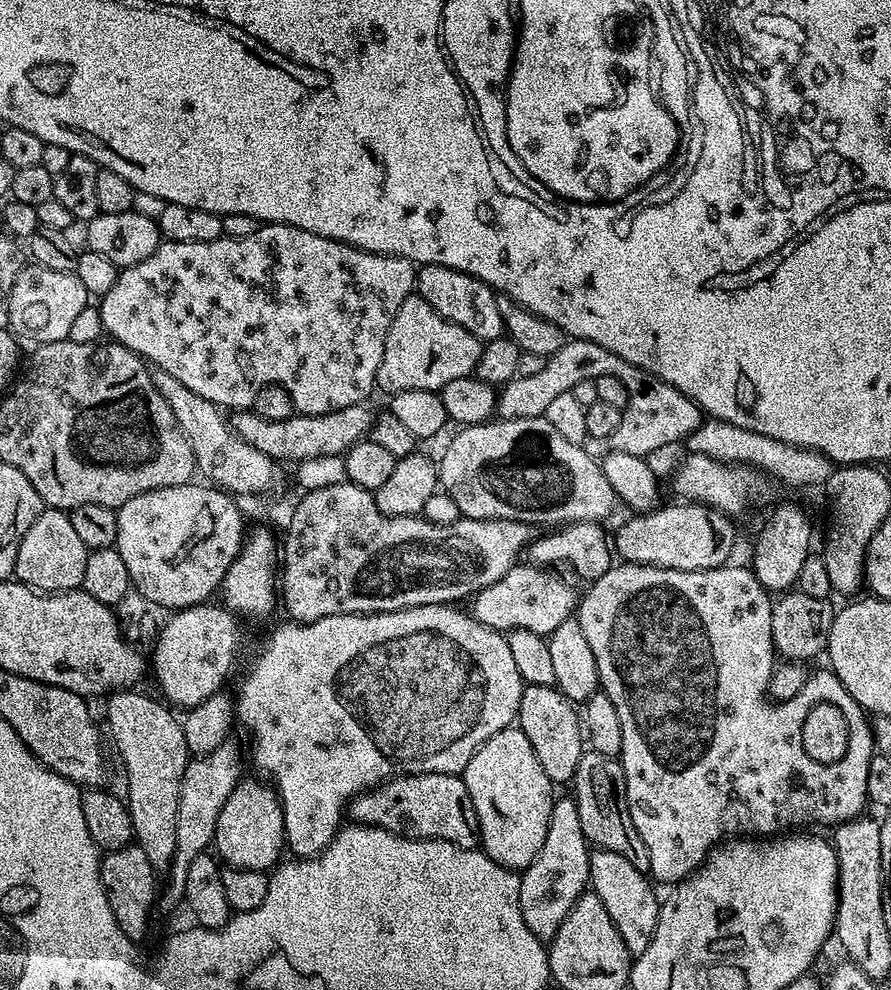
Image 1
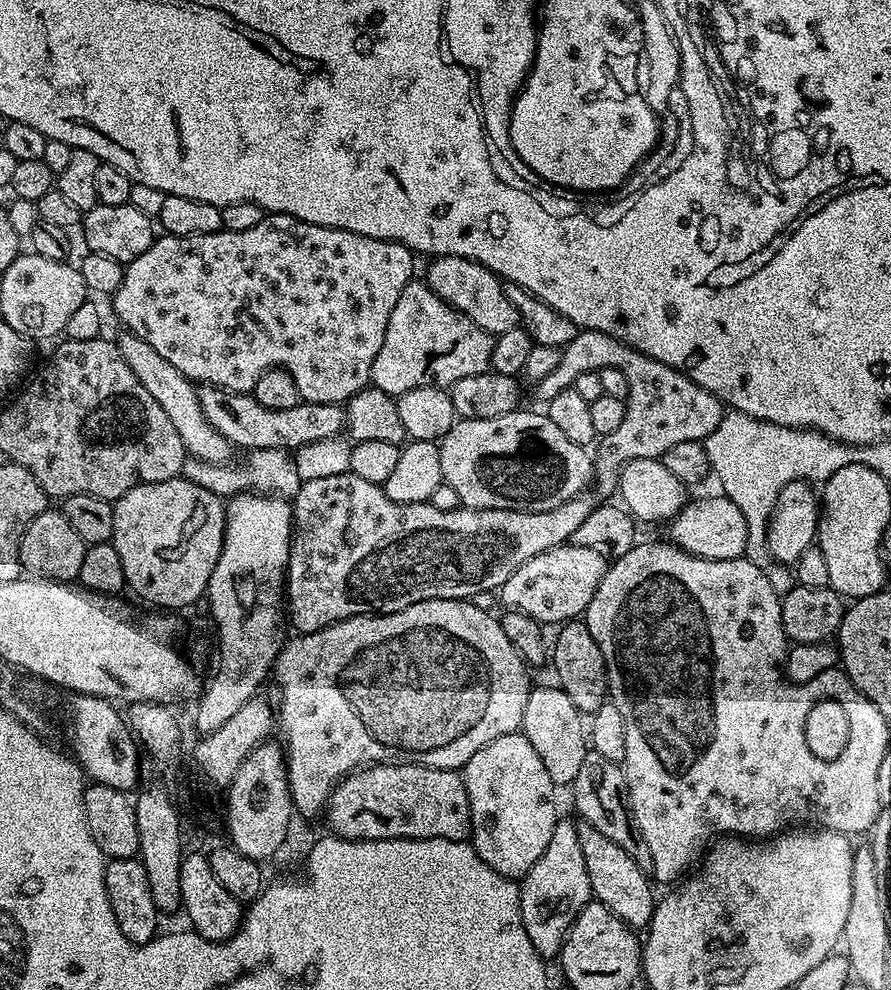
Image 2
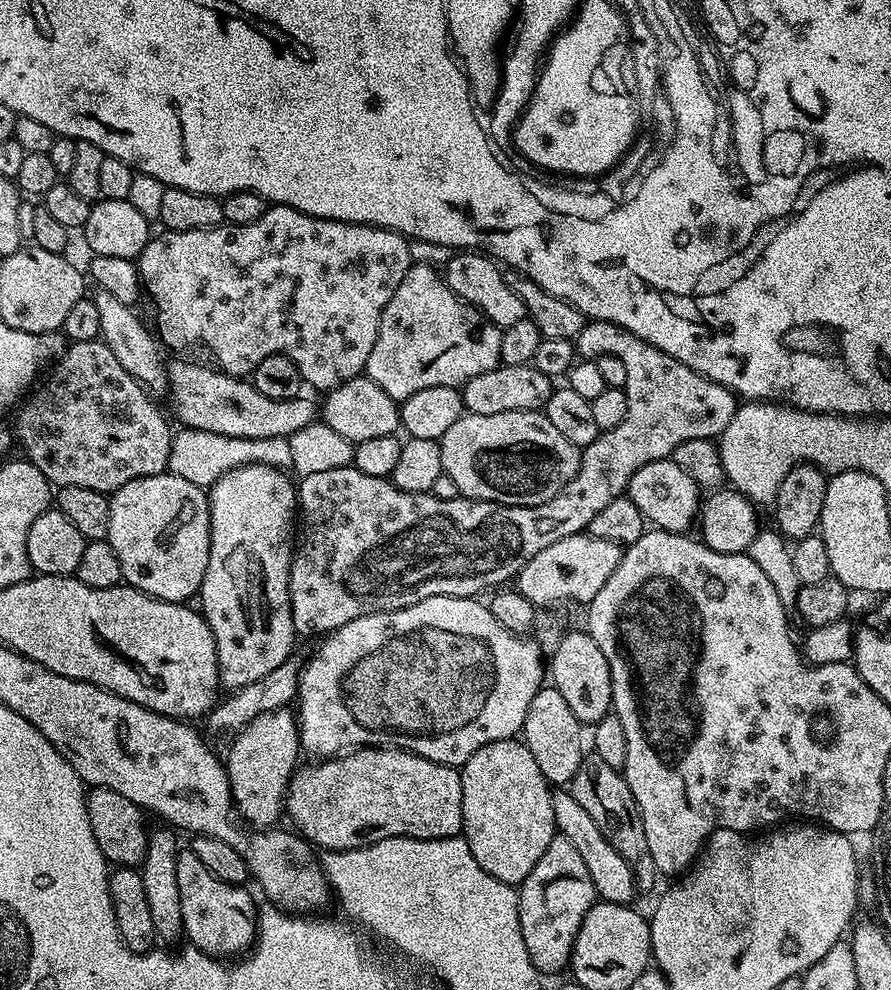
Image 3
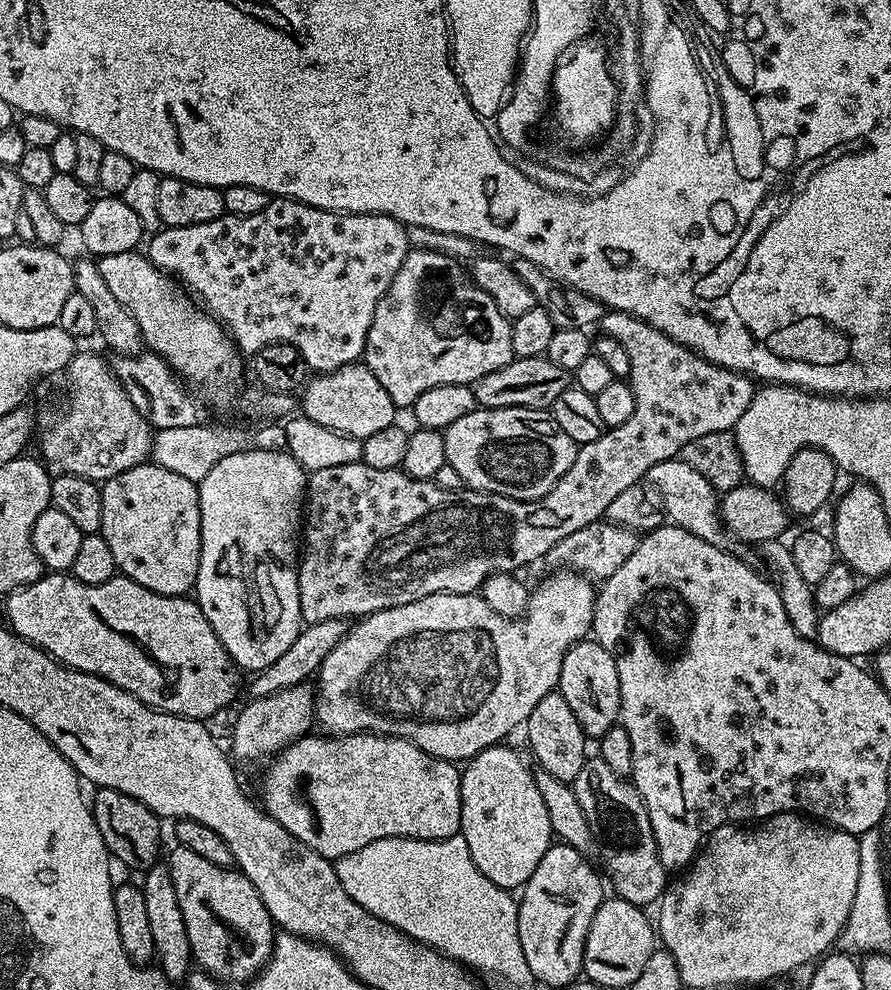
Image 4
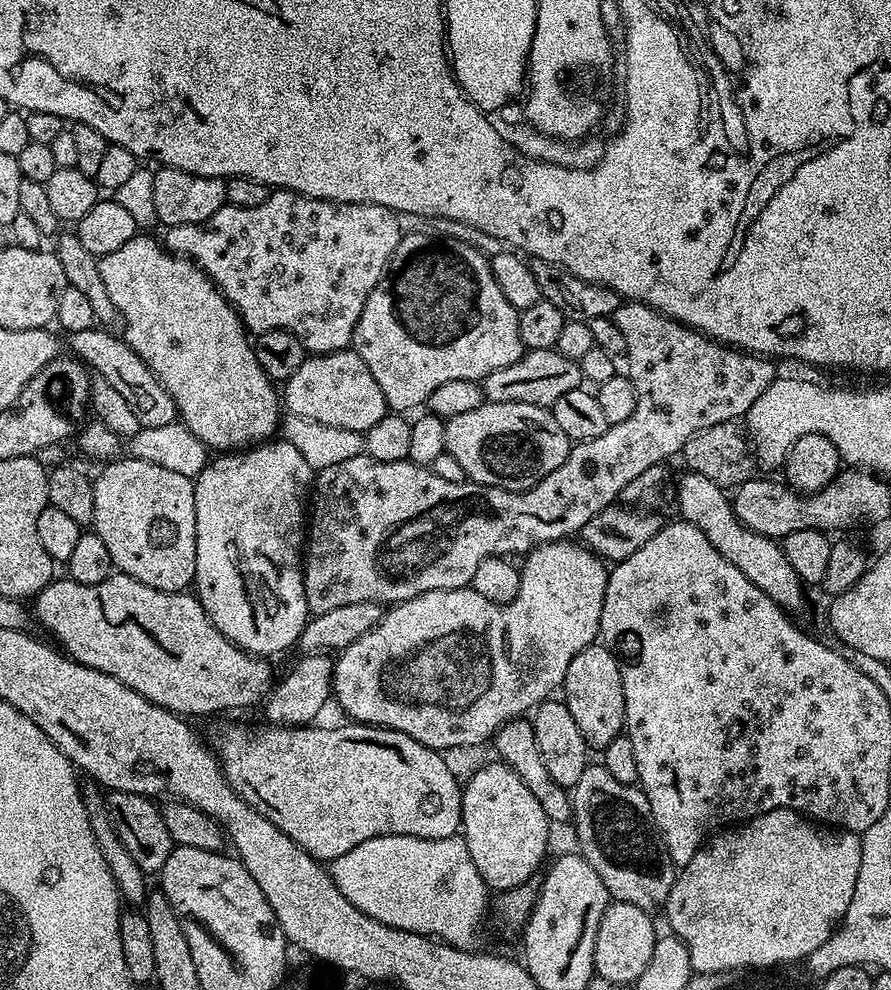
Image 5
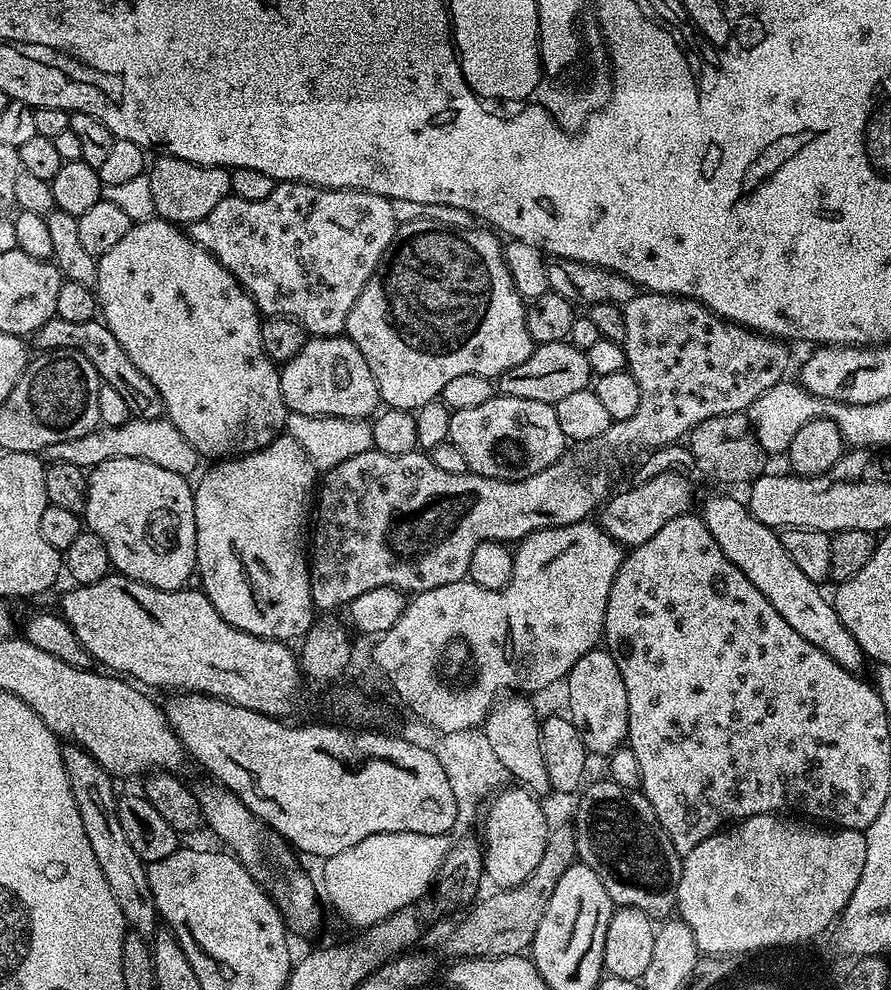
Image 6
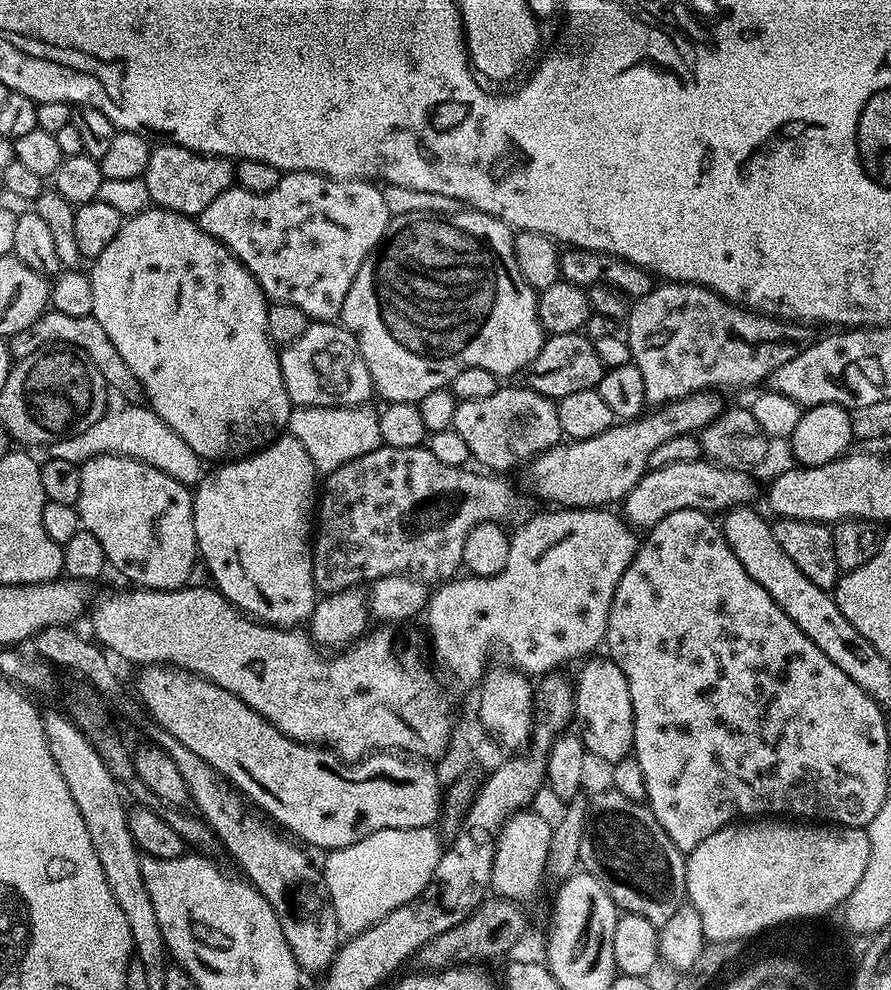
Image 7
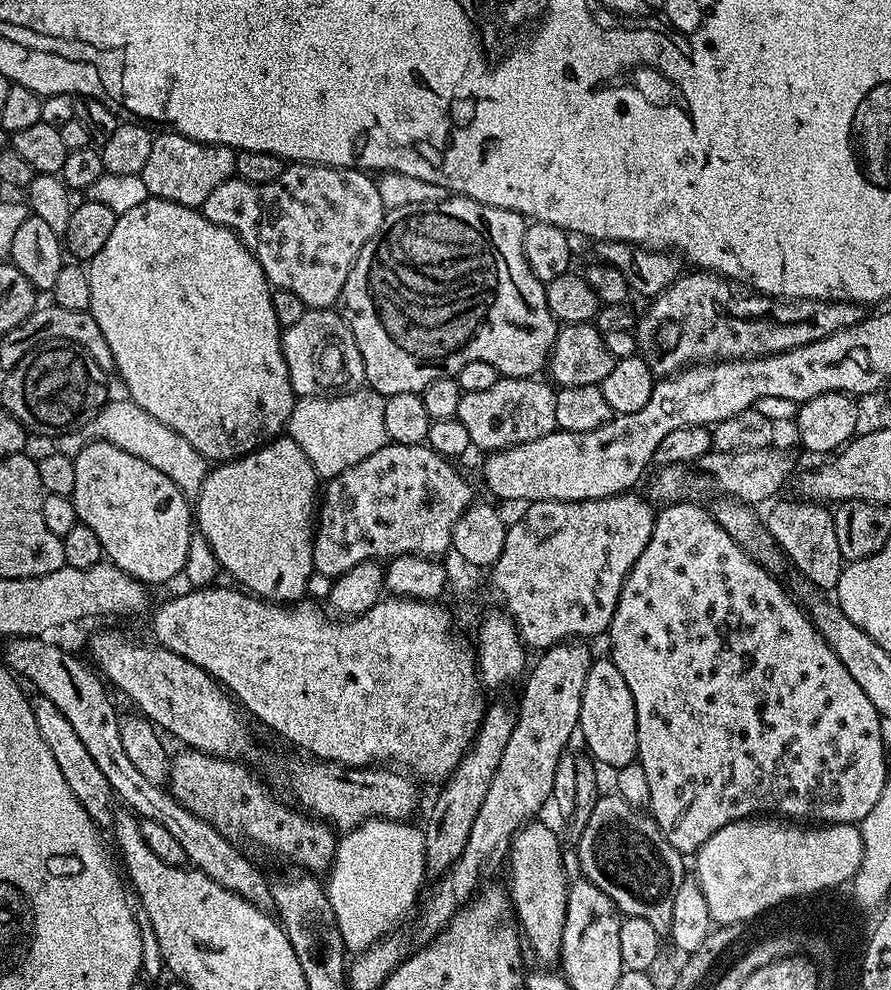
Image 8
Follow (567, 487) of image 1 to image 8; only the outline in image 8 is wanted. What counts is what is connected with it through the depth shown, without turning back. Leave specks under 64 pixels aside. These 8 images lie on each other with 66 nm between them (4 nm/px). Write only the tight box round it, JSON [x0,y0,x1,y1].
[456,376,557,454]

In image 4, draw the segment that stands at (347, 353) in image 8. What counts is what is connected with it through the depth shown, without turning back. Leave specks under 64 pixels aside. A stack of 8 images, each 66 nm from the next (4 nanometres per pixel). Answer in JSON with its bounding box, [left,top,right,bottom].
[298,362,398,442]

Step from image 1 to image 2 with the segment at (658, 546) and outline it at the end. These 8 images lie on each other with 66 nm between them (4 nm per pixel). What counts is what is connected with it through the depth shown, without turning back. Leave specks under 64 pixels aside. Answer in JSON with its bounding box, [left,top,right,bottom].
[667,494,746,560]

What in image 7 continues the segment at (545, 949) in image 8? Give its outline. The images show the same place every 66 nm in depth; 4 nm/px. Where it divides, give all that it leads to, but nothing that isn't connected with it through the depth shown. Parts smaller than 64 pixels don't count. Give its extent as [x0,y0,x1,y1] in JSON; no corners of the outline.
[491,810,552,902]

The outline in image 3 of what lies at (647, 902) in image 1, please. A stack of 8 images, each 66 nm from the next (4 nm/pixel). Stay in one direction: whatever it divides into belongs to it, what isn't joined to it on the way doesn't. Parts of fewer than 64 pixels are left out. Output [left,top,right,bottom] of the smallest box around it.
[552,790,638,905]

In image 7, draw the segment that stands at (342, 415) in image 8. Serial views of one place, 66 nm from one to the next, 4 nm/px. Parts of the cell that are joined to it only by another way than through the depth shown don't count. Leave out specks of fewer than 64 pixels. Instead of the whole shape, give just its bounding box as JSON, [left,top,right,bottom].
[290,406,381,473]

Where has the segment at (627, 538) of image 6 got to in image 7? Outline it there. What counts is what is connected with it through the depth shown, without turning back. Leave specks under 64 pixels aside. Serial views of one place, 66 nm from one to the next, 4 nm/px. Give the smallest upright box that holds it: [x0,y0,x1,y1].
[622,458,762,530]

